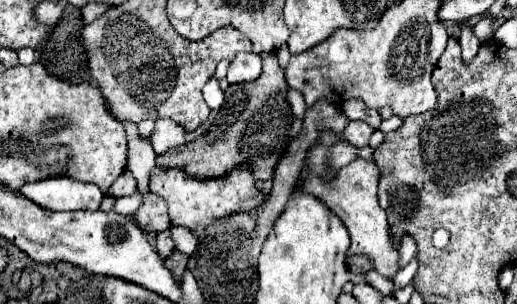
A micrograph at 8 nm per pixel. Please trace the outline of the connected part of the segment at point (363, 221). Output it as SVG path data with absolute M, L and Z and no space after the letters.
M357 158L349 166L341 168L341 172L329 184L323 184L323 180L317 176L309 176L305 182L305 192L323 200L347 226L349 236L351 236L351 246L347 250L347 256L349 258L365 256L377 274L381 274L387 280L393 280L397 276L397 272L401 270L401 266L399 266L401 242L391 232L387 214L379 206L377 184L379 184L379 168L371 162L365 162L363 158Z

